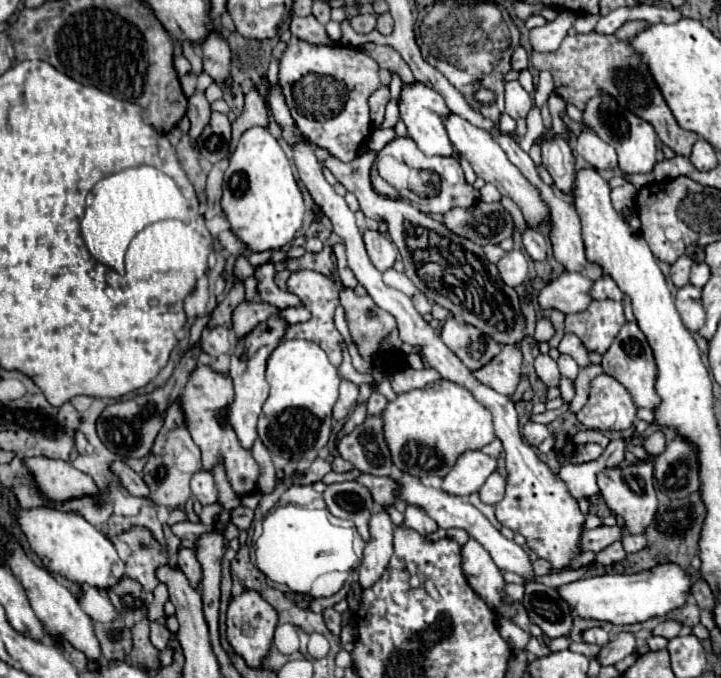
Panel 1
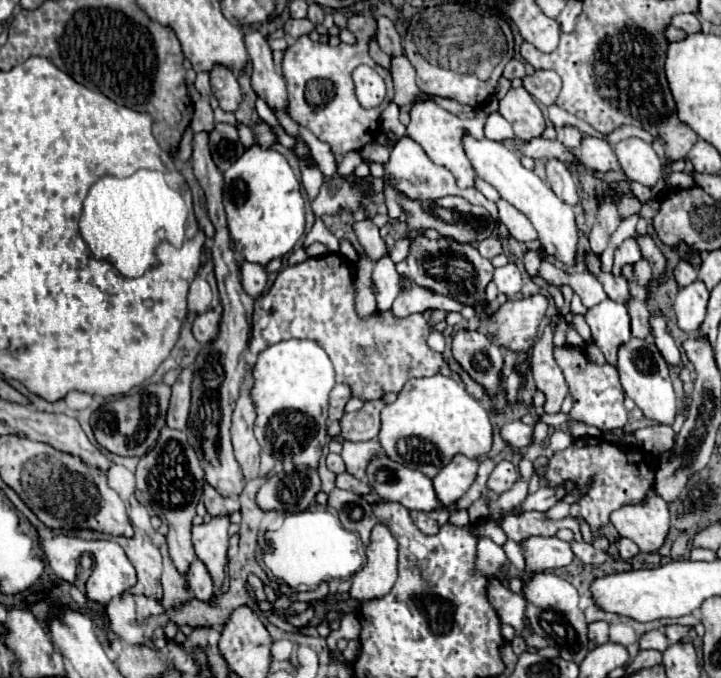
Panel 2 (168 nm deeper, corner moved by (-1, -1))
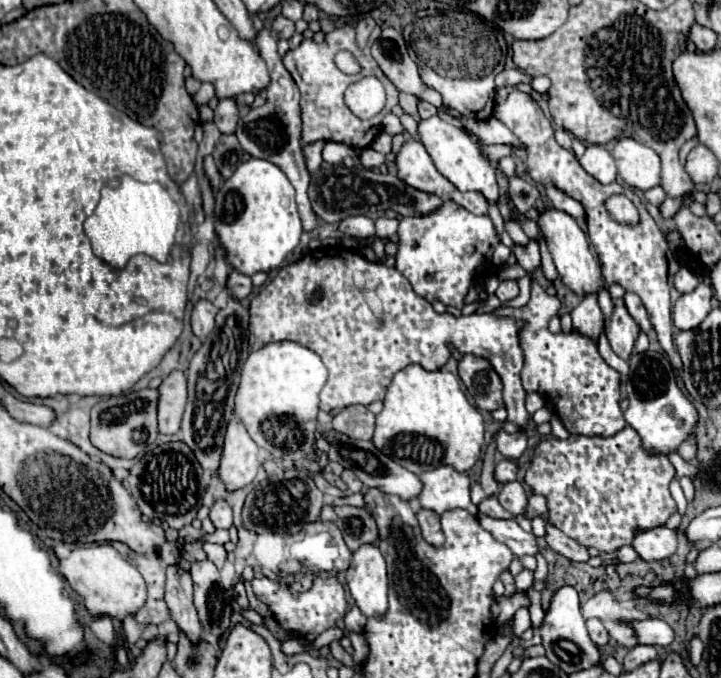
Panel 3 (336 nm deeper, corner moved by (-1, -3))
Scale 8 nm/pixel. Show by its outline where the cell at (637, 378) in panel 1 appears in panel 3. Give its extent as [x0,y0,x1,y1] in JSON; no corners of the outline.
[624,353,698,453]

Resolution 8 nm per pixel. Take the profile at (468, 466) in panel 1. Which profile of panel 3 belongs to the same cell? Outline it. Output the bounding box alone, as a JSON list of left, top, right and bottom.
[418,465,478,515]

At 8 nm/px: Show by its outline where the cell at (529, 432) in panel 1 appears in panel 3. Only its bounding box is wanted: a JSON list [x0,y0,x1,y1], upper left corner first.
[496,429,526,459]

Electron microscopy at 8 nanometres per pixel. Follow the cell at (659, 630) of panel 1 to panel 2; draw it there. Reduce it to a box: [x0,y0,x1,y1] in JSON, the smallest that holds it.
[640,629,668,651]

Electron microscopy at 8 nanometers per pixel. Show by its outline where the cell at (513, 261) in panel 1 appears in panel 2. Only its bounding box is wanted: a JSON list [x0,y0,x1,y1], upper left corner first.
[494,261,522,297]

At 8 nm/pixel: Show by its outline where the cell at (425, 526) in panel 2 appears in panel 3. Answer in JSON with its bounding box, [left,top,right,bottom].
[418,509,444,547]

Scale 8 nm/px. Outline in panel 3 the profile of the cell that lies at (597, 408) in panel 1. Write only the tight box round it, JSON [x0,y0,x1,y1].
[492,283,626,437]

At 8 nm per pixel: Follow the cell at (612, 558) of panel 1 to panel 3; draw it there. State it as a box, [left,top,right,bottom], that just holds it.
[544,523,590,561]

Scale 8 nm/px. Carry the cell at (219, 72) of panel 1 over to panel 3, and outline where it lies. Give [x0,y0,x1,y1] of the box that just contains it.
[214,99,238,133]

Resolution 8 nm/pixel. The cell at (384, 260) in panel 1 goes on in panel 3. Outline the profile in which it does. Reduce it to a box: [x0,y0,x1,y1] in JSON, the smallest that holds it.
[338,215,374,239]

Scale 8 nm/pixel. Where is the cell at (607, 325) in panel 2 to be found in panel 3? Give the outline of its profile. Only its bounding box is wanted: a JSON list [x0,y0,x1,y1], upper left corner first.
[606,303,640,359]

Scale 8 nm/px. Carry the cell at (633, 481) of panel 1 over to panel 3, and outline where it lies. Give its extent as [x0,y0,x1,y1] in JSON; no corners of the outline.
[632,527,676,561]

